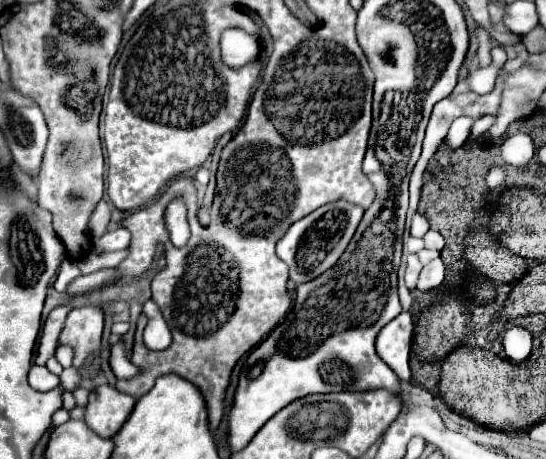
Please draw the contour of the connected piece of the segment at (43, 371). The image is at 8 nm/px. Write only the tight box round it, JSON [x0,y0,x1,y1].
[28,365,60,391]

